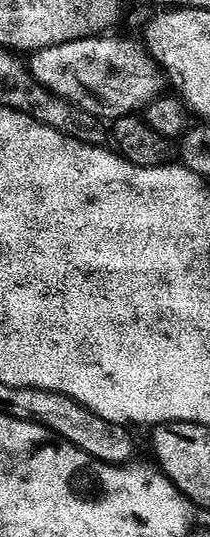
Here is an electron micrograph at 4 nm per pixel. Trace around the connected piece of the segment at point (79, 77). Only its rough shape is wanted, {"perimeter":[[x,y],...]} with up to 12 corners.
{"perimeter":[[110,35],[37,49],[43,87],[105,121],[164,92],[144,42]]}

